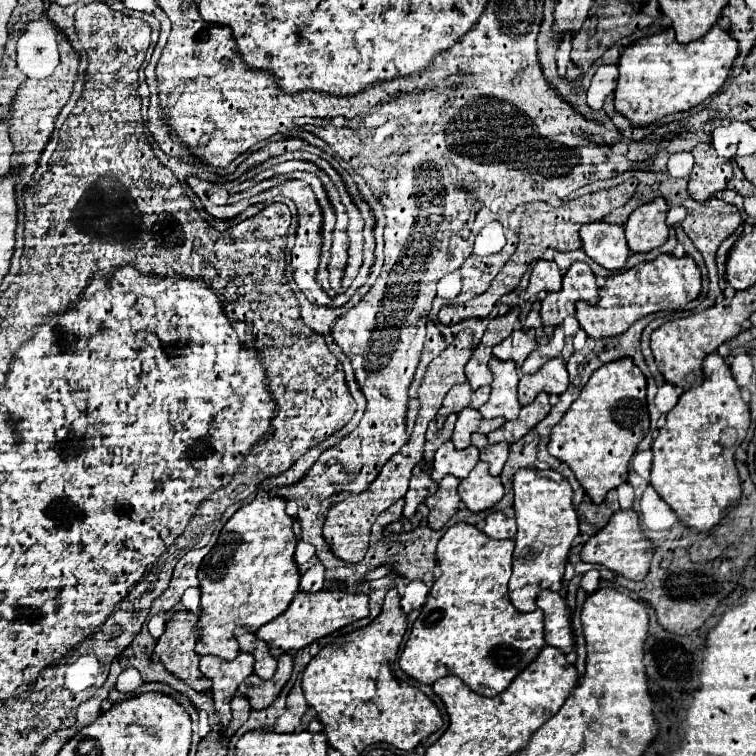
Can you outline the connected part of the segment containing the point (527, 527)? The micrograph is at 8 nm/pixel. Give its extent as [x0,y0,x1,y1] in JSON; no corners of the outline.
[509,468,579,612]

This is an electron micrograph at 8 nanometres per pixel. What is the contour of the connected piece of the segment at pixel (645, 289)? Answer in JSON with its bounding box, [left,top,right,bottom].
[575,254,701,338]

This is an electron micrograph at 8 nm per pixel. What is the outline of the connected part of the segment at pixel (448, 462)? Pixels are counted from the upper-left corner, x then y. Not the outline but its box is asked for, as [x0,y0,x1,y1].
[431,440,479,482]

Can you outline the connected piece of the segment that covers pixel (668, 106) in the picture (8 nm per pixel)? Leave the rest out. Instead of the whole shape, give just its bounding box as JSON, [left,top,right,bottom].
[615,24,737,126]

